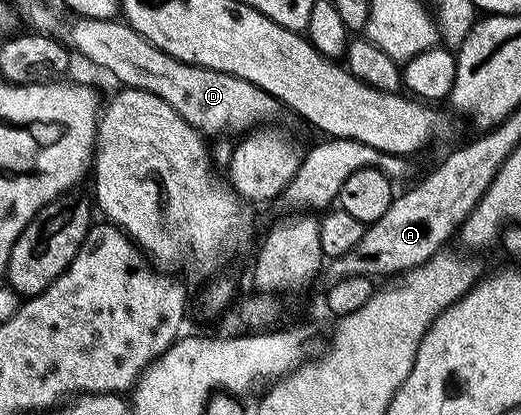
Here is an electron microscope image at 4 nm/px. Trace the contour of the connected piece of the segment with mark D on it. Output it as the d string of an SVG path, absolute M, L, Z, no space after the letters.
M74 17L71 20L66 35L70 38L70 41L68 40L69 46L75 52L78 50L88 62L103 67L110 75L115 75L122 82L123 88L139 87L142 91L147 91L168 101L168 105L172 105L172 109L176 109L176 113L180 113L180 117L184 117L184 121L188 121L188 125L201 131L203 136L211 137L210 135L218 135L221 131L249 132L251 129L265 124L262 122L265 121L266 115L272 114L276 109L279 110L278 100L272 98L264 89L260 89L235 75L220 73L207 67L197 67L191 63L180 61L176 57L156 49L156 45L152 45L147 39L140 37L140 33L136 33L136 29L132 29L125 21L81 17Z

